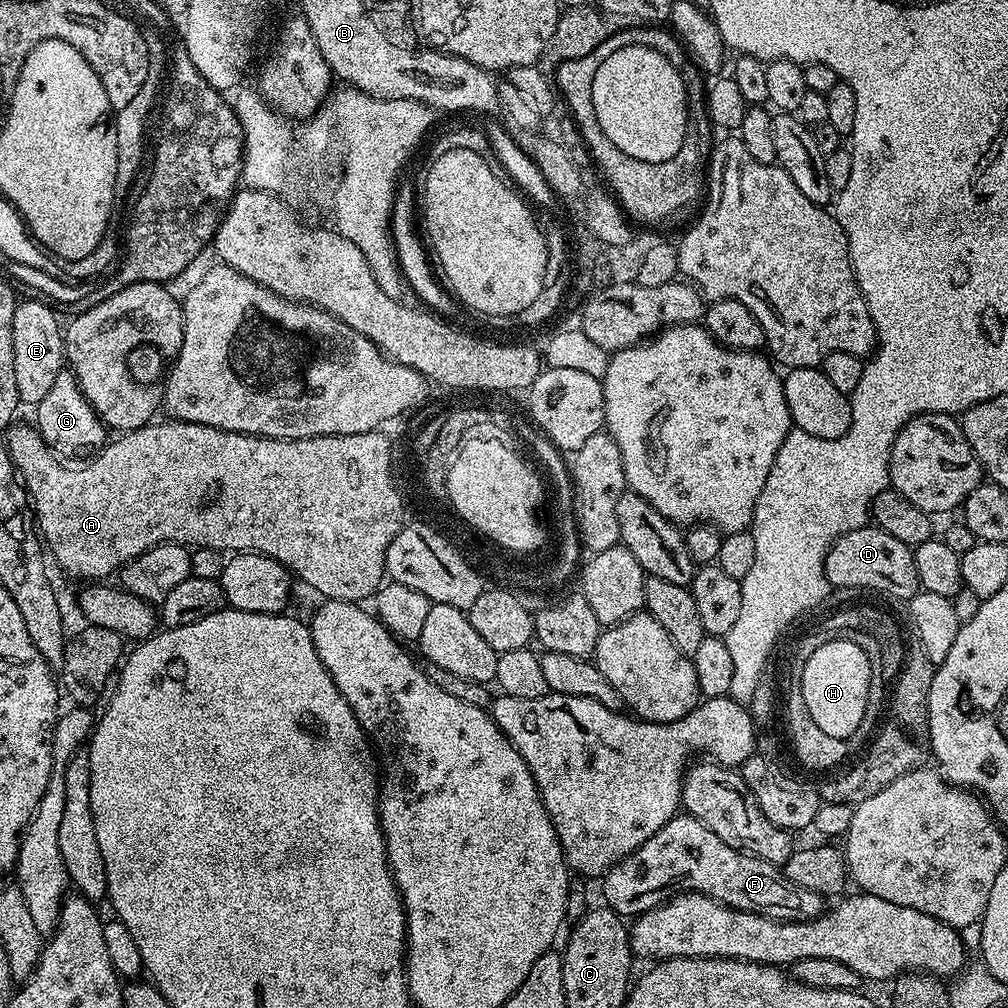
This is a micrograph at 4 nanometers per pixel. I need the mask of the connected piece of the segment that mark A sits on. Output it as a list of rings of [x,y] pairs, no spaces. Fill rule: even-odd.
[[[164,418],[164,421],[153,422],[147,424],[144,428],[139,428],[133,432],[125,432],[117,435],[111,442],[105,443],[104,449],[101,452],[97,452],[95,456],[91,457],[81,468],[67,468],[64,463],[58,459],[57,453],[53,452],[48,447],[48,443],[40,437],[39,432],[31,423],[20,424],[9,427],[6,433],[6,439],[8,441],[8,456],[12,460],[12,466],[16,469],[19,479],[22,481],[31,503],[34,505],[34,516],[38,521],[38,531],[42,537],[43,543],[46,545],[47,551],[50,553],[51,559],[57,560],[60,563],[60,568],[64,572],[69,572],[72,576],[77,576],[78,579],[84,580],[80,582],[104,582],[109,578],[108,575],[119,573],[123,569],[125,564],[130,563],[134,558],[138,558],[146,550],[150,550],[154,546],[159,544],[182,544],[185,546],[195,546],[198,548],[216,548],[222,554],[235,554],[237,552],[263,552],[264,555],[274,558],[278,562],[282,562],[288,567],[289,572],[297,581],[300,580],[304,584],[309,584],[316,592],[321,592],[321,597],[324,600],[350,600],[353,602],[364,602],[364,599],[375,597],[376,593],[380,591],[382,587],[382,581],[385,579],[386,573],[384,570],[384,563],[386,562],[386,550],[390,546],[390,542],[394,542],[394,538],[400,533],[398,526],[400,525],[400,499],[397,498],[396,492],[392,492],[392,483],[388,481],[388,456],[392,448],[384,448],[384,444],[387,439],[381,439],[381,435],[378,431],[363,432],[362,434],[350,434],[349,436],[315,436],[314,438],[302,438],[301,440],[276,440],[275,438],[266,438],[265,436],[248,436],[245,432],[227,432],[226,430],[218,430],[214,426],[202,426],[201,424],[195,424],[194,422],[186,422],[185,420],[177,420],[175,418]]]

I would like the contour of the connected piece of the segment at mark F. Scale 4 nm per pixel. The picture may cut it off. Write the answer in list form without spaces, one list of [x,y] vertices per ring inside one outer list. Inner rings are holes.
[[[687,814],[673,816],[670,822],[666,822],[666,826],[662,826],[662,830],[658,830],[658,834],[654,834],[654,838],[646,838],[646,842],[638,846],[638,850],[634,850],[629,856],[612,865],[610,871],[604,873],[602,883],[604,883],[603,903],[625,918],[641,916],[643,912],[649,912],[651,908],[664,904],[673,893],[681,892],[701,892],[731,908],[761,912],[763,916],[768,916],[772,920],[813,920],[826,908],[825,897],[821,893],[809,888],[799,888],[797,884],[786,879],[777,865],[752,856],[748,852],[740,852],[736,848],[726,846],[726,842],[722,842],[722,838],[714,834],[714,830],[710,830],[700,820]]]

